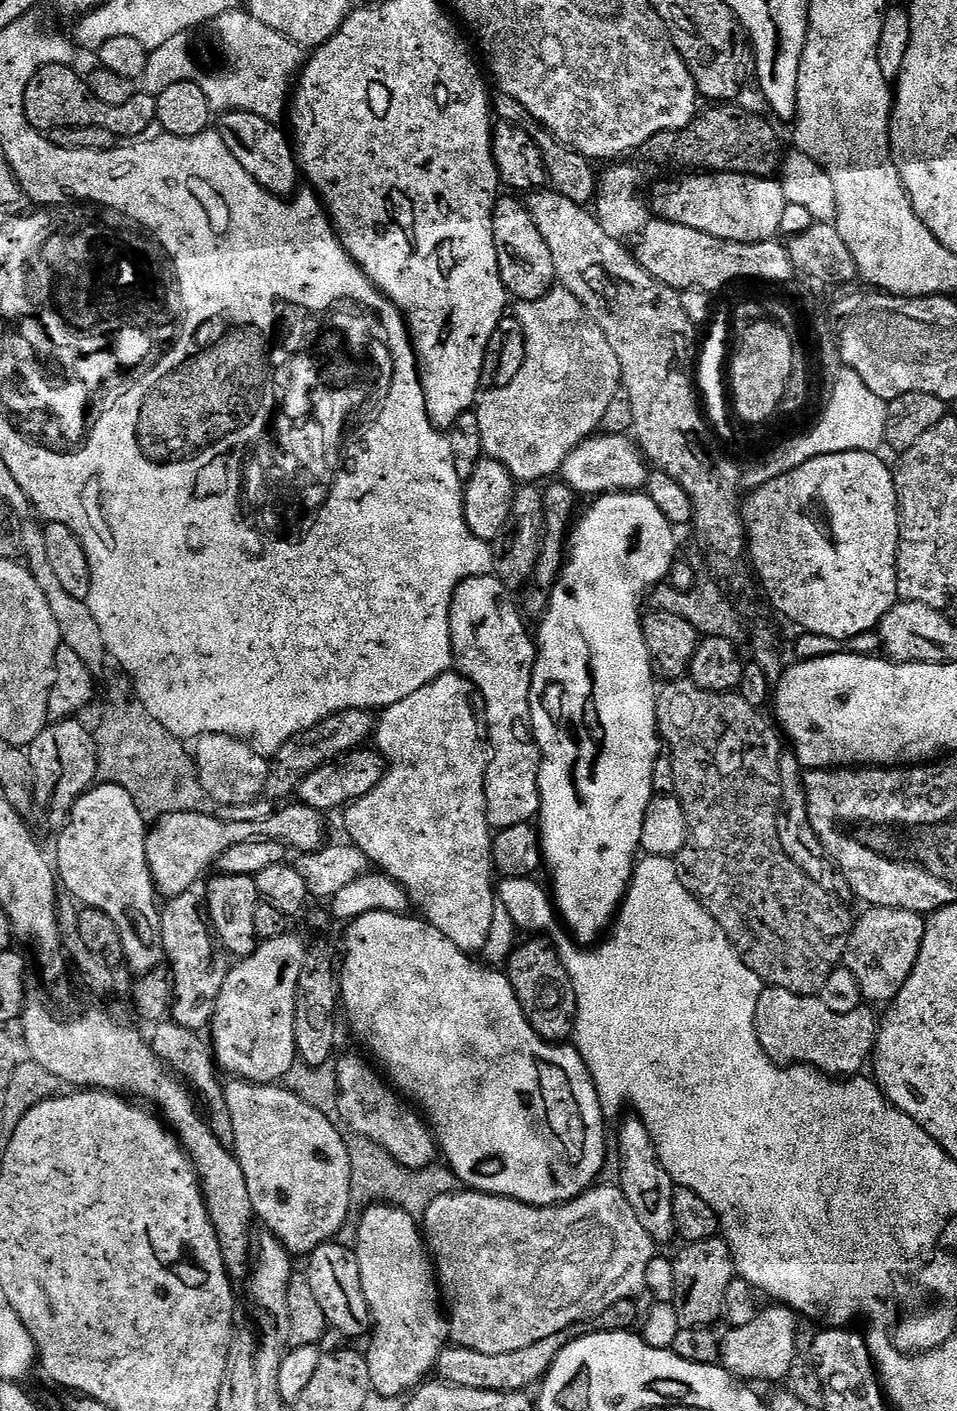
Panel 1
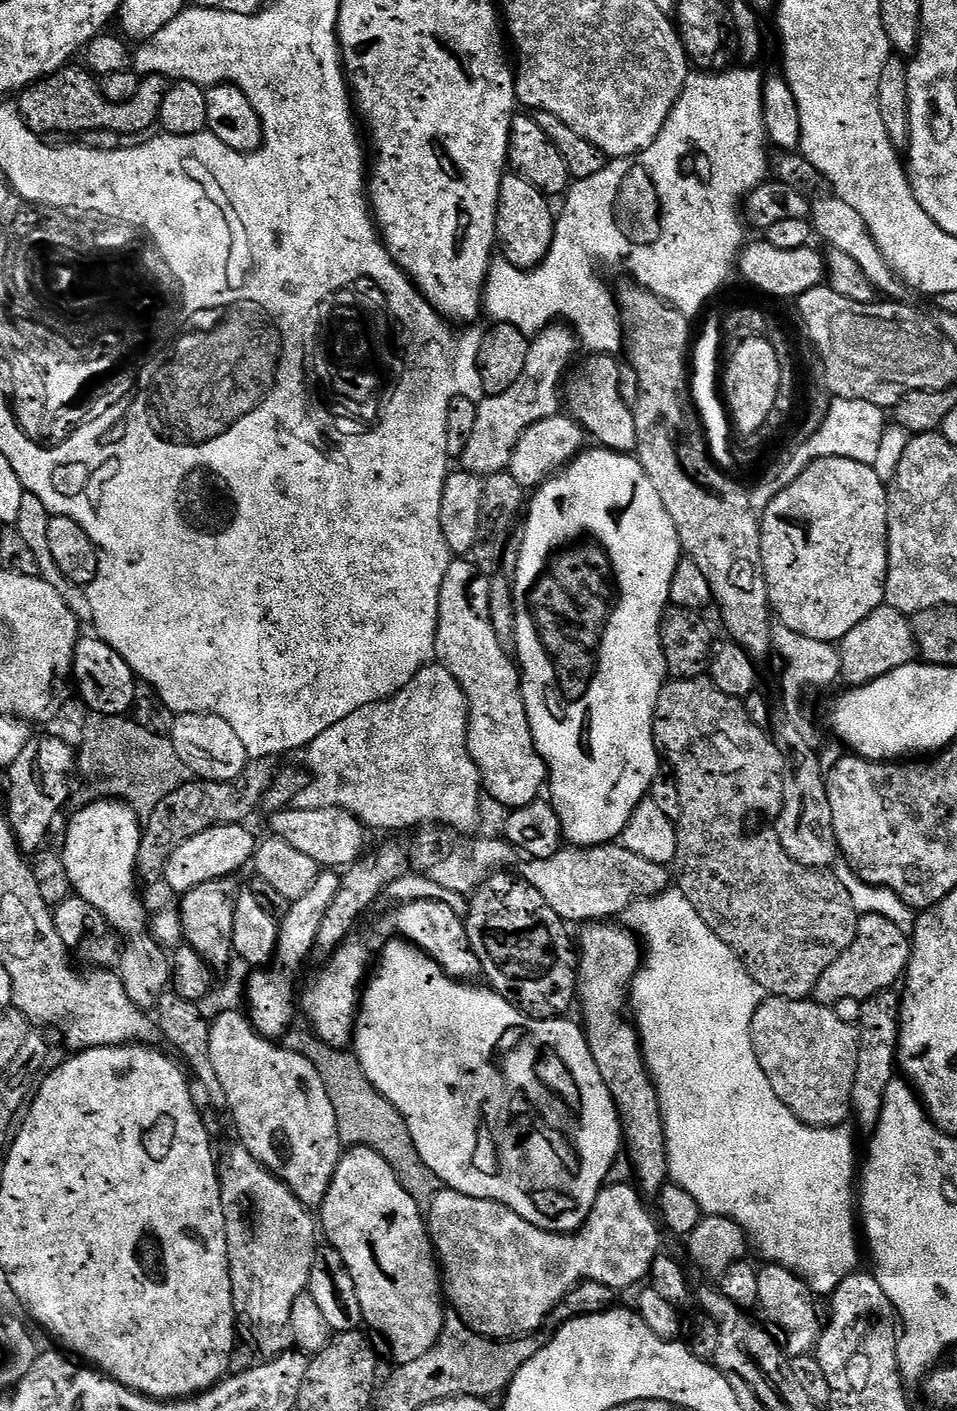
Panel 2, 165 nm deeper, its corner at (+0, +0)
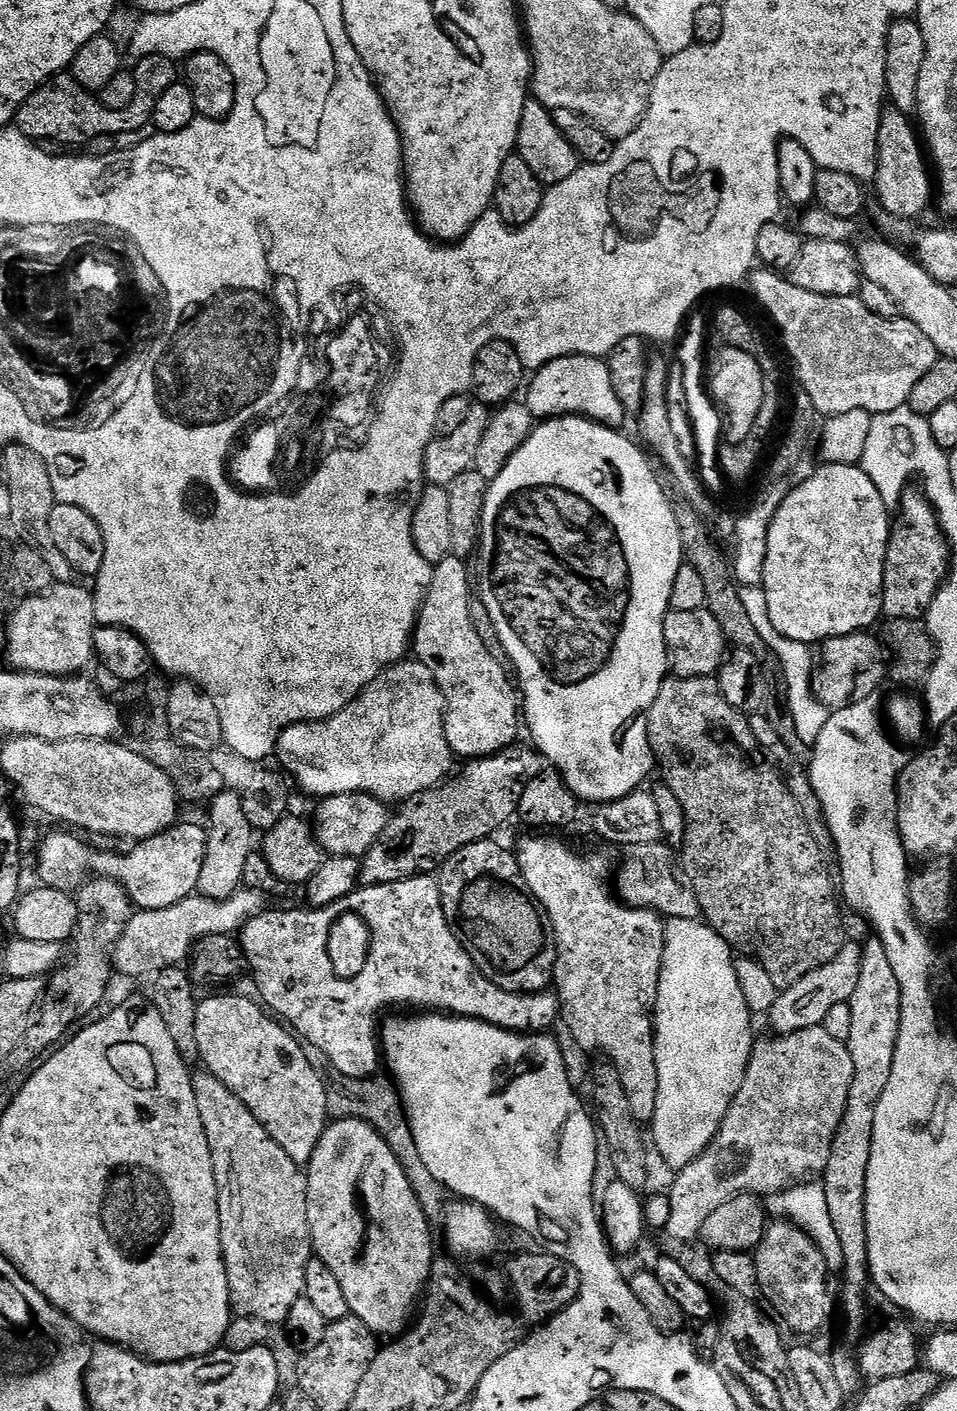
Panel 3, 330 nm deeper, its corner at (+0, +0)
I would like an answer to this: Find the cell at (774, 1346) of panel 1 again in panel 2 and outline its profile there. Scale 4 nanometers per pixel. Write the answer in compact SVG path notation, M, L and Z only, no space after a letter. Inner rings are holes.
M765 1263L763 1267L758 1271L758 1312L764 1315L763 1323L771 1329L789 1357L809 1355L822 1331L822 1320L816 1317L816 1304L812 1301L812 1289L782 1266Z

